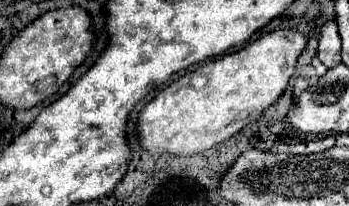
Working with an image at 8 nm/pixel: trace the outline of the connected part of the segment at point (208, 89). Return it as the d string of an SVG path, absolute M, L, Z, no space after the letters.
M276 29L270 31L256 41L248 43L236 53L224 55L222 59L210 61L210 73L186 73L172 81L168 87L164 87L140 113L138 133L142 149L150 153L172 153L172 155L194 155L200 151L206 151L240 129L244 129L250 121L258 119L270 105L278 101L278 97L284 95L290 77L296 71L298 57L304 53L308 43L308 37L304 37L300 31L294 29Z

